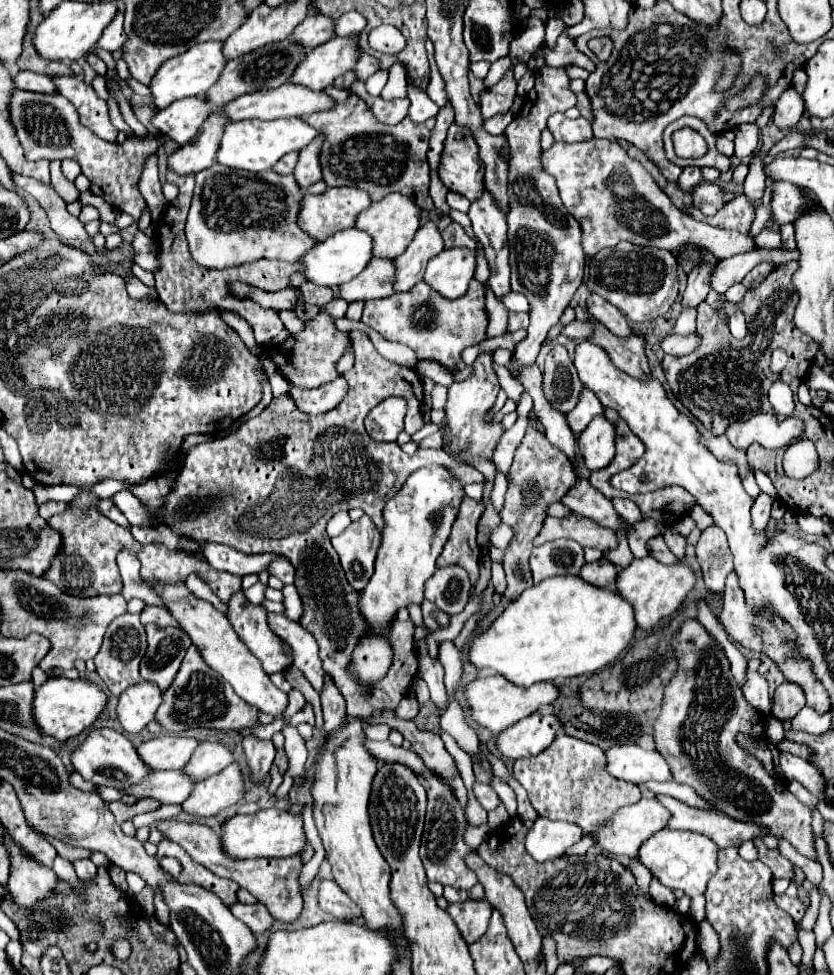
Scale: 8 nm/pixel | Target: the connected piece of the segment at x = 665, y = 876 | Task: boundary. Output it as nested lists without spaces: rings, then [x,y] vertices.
[[[661,829],[653,837],[649,837],[637,853],[637,859],[641,865],[645,865],[653,877],[659,879],[661,885],[669,889],[681,889],[685,895],[691,897],[691,911],[689,919],[693,923],[701,923],[705,919],[705,885],[717,871],[717,847],[709,841],[709,837],[703,837],[699,833],[687,833],[687,831],[673,831],[673,829]]]

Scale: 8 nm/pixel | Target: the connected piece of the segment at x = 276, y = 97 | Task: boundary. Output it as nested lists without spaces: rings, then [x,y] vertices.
[[[285,83],[281,87],[275,89],[259,89],[255,93],[247,93],[241,95],[229,103],[223,105],[225,117],[229,121],[245,121],[245,119],[281,119],[281,117],[303,117],[303,115],[311,115],[313,111],[323,111],[329,109],[333,105],[331,97],[327,97],[327,93],[323,91],[311,91],[311,89],[303,89],[299,85],[291,85]]]

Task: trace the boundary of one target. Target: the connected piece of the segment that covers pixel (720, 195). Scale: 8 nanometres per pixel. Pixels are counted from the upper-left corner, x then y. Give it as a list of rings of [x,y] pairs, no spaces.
[[[699,183],[693,191],[693,205],[701,211],[707,211],[707,209],[721,209],[727,201],[731,201],[735,195],[733,193],[725,193],[719,185],[715,183]]]

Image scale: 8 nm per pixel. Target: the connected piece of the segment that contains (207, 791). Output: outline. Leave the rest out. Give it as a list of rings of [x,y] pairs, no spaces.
[[[231,763],[221,773],[199,781],[181,807],[185,813],[197,819],[207,819],[239,803],[241,799],[243,799],[243,781],[239,765]]]

